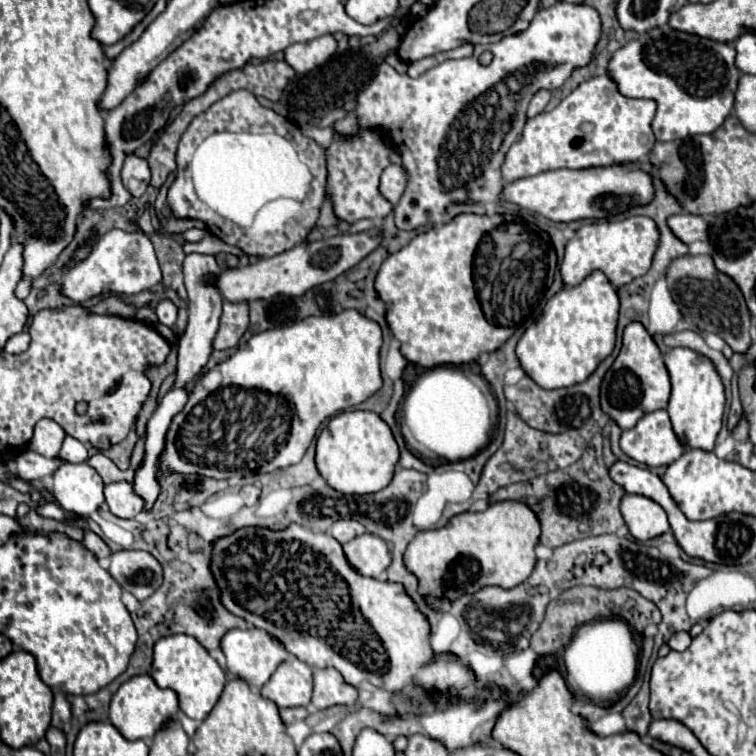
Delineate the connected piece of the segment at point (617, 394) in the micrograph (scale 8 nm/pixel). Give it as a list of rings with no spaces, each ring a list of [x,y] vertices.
[[[641,323],[627,325],[623,333],[623,347],[619,357],[615,359],[613,367],[607,371],[603,385],[601,385],[601,407],[603,411],[621,427],[631,429],[635,423],[651,411],[665,409],[671,393],[669,373],[665,369],[663,357],[659,347],[655,345],[653,337],[645,331]]]

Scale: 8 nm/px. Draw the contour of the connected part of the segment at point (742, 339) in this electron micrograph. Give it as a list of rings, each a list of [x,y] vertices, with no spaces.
[[[685,255],[675,259],[667,271],[667,285],[687,321],[695,323],[701,331],[719,335],[735,353],[747,353],[751,345],[749,309],[735,281],[717,271],[709,255]]]

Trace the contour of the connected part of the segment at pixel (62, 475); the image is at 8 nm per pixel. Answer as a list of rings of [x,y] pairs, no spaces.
[[[65,463],[53,473],[53,495],[57,503],[77,515],[89,515],[105,501],[103,481],[87,463]]]

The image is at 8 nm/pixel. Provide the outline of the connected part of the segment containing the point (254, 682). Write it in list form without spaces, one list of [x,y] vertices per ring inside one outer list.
[[[257,627],[229,631],[229,633],[223,637],[221,649],[223,649],[225,657],[227,657],[229,675],[235,675],[235,677],[245,679],[245,681],[247,681],[251,687],[255,687],[255,689],[259,689],[261,685],[265,685],[265,683],[269,681],[269,677],[275,673],[277,665],[283,663],[283,661],[289,657],[287,649],[285,649],[277,639],[273,639],[267,631],[257,629]]]

